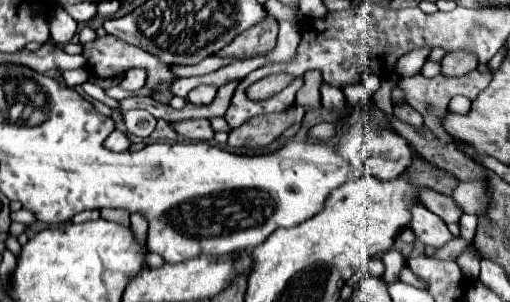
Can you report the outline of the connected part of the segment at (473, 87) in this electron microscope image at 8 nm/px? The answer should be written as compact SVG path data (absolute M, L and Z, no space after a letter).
M471 71L469 75L465 75L465 79L441 79L441 75L433 77L433 79L425 79L423 75L415 75L415 77L407 77L401 81L401 85L407 89L407 101L413 109L417 109L423 119L425 119L425 125L431 129L431 133L435 135L435 139L439 139L441 143L449 143L451 137L445 133L445 129L441 127L441 117L445 117L447 113L447 105L449 105L449 99L453 95L465 95L465 97L471 97L475 99L491 81L491 75L489 73L479 73L479 71Z

